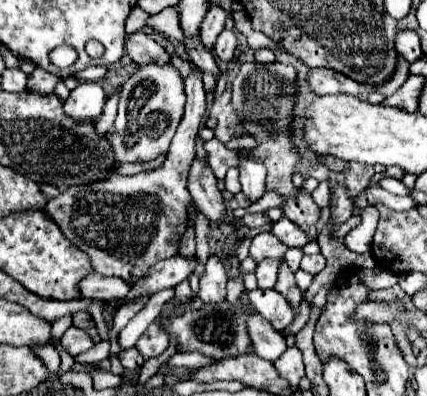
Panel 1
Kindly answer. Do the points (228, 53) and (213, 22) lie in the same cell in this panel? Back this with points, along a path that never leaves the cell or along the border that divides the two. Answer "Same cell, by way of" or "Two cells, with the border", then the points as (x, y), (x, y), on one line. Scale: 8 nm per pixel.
Two cells, with the border (213, 52), (213, 50), (215, 49), (216, 41), (220, 36), (220, 33), (222, 33), (222, 31), (224, 31), (225, 29)

